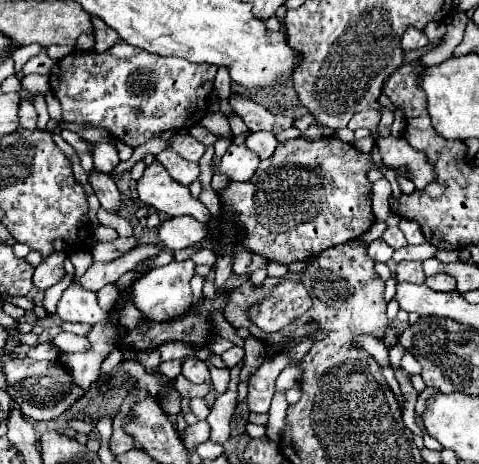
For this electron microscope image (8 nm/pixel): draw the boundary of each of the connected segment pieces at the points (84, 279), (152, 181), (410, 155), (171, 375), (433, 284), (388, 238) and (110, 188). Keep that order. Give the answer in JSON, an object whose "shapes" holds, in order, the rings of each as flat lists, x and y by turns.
{"shapes":[[[137,246,131,252,127,252,121,258,109,260,109,262,93,262,87,272,81,276,79,283,85,286,85,290,99,292,105,284,113,284,121,274,127,270,133,270,143,258,159,254,157,246]],[[157,160,151,166,147,166,141,180,137,180,137,194,145,206,155,208,161,214,167,216,189,214,203,224,211,220,209,210,199,200,191,198,189,188,171,180]],[[379,138,377,140,383,164,407,176,417,188,425,188,433,180,433,168,427,164,427,158,411,148,405,138]],[[171,360,171,362,161,362,159,374,165,380,175,380,181,374,181,360]],[[449,274,429,276,429,278,425,280,425,284,427,284,431,290,437,290,437,292,451,292,451,290,455,290,455,278,451,278]],[[393,226,393,228,387,228,387,230,383,232,381,240,383,240,383,242,387,242,391,248,401,248,401,246,405,246,405,244,407,244,407,242,405,242,405,236,403,236,403,232,401,232,397,226]],[[93,170,89,176,91,176,91,186,95,190,95,196,101,202,101,208,105,208,111,214,119,214,125,204,121,200,121,192,113,182,113,178,107,174,99,174,97,170]]]}

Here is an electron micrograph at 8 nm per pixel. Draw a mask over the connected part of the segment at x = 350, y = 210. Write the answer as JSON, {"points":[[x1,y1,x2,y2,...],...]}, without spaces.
{"points":[[323,136,321,140,287,140,277,146,271,158,261,160,251,180,229,182,227,188,219,194,221,208,225,208,225,212,217,216,215,226,209,226,211,240,219,248,221,236,225,234,225,226,229,226,235,232,235,244,241,244,249,252,259,254,267,260,275,260,279,264,291,264,295,260,309,258,311,254,319,254,325,248,351,242,363,232,367,232,375,222,375,216,371,212,371,200,367,198,371,182,365,178,365,172,371,166,371,154,363,154,347,142,343,144,337,136]]}

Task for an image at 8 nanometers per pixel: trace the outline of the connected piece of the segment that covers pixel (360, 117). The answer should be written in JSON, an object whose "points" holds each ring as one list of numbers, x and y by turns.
{"points":[[363,110,363,112,357,112,351,122,349,122,349,128,351,130,357,130,357,128,367,128,371,132,371,138,377,138,377,126,379,126,379,120,381,120,381,112,375,112,375,110]]}

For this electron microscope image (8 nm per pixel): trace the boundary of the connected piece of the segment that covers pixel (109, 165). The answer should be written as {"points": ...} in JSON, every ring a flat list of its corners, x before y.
{"points":[[97,142,91,154,93,154,95,168,97,168,99,172,107,172,107,174,111,174,113,168,119,164,117,150,115,150,115,146,109,144,109,142]]}

